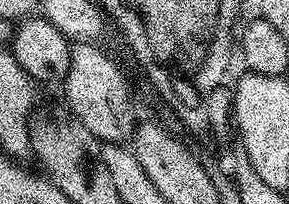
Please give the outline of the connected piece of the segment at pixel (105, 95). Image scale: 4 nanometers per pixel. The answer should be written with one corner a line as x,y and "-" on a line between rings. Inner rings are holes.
77,43
72,46
71,67
63,82
65,97
69,100
68,108
72,116
78,117
98,142
125,145
132,138
139,117
133,114
133,101
129,98
129,85
125,82
124,71
100,47
97,43

